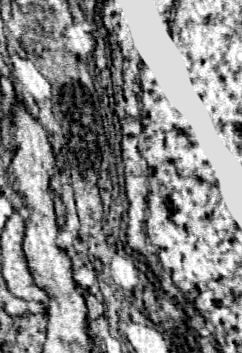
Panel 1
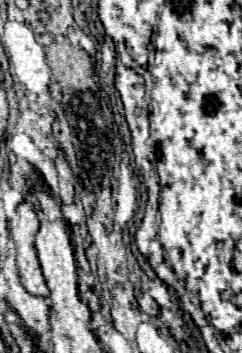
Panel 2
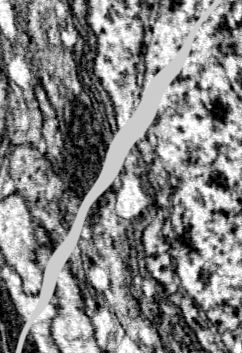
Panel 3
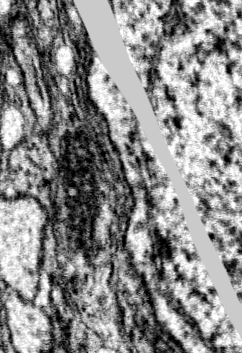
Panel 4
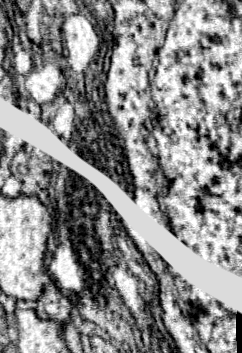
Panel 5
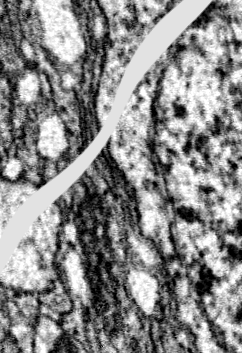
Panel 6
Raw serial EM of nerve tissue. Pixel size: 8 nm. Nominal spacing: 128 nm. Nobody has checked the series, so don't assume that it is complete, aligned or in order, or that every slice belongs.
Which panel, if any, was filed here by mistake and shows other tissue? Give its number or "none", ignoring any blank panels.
none

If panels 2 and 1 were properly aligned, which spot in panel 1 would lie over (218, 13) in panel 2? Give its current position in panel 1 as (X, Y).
(233, 4)

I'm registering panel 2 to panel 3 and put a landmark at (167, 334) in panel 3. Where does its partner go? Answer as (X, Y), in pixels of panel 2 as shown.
(165, 333)

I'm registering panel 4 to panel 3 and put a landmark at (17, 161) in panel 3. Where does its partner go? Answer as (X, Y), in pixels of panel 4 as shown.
(15, 167)

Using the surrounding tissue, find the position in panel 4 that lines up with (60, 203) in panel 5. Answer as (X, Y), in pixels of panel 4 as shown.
(58, 201)

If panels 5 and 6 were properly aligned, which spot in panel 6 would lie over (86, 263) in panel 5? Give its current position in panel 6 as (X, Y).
(97, 263)

